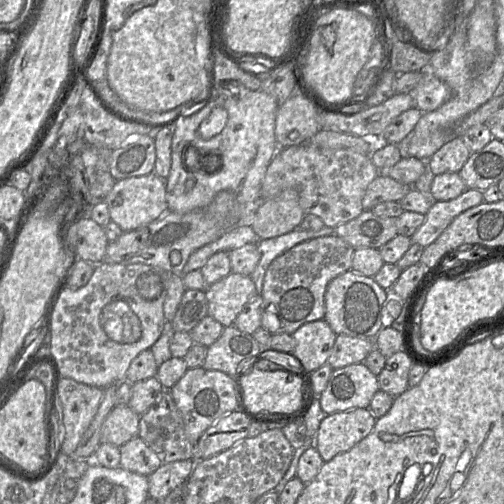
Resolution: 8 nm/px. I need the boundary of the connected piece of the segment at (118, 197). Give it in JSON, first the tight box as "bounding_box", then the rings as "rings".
{"bounding_box":[105,172,168,232],"rings":[[[154,172],[144,176],[118,180],[105,203],[109,209],[111,221],[116,223],[123,232],[137,230],[160,219],[168,211],[165,181]]]}

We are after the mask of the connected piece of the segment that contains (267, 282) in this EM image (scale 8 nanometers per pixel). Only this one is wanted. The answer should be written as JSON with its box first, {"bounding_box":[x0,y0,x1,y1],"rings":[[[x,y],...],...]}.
{"bounding_box":[261,236,355,334],"rings":[[[325,236],[299,243],[273,260],[262,286],[261,327],[271,334],[293,334],[305,323],[324,319],[326,288],[334,278],[351,270],[354,252],[355,249],[343,239]]]}

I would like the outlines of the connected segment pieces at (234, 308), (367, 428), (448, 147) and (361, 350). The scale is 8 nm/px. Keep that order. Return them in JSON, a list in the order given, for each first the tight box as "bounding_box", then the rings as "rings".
[{"bounding_box":[205,272,257,327],"rings":[[[231,272],[208,286],[205,294],[208,315],[227,327],[234,324],[244,306],[257,292],[250,276]]]},{"bounding_box":[315,408,376,462],"rings":[[[354,408],[327,414],[316,434],[315,448],[324,462],[346,452],[373,429],[376,418],[369,408]]]},{"bounding_box":[426,137,470,176],"rings":[[[456,137],[444,144],[426,163],[435,176],[446,172],[459,173],[470,155],[462,138]]]},{"bounding_box":[327,334,375,369],"rings":[[[338,334],[327,360],[333,369],[362,363],[375,347],[375,338],[361,338]]]}]

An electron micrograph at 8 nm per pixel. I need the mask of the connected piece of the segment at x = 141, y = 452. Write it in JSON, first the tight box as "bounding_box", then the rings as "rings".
{"bounding_box":[119,436,162,476],"rings":[[[139,436],[119,449],[120,466],[128,471],[149,476],[162,464],[158,455]]]}

